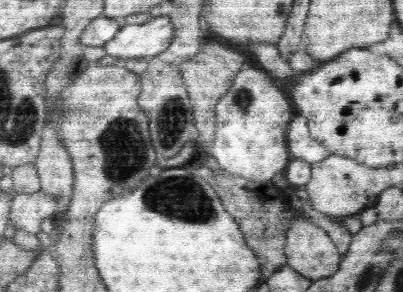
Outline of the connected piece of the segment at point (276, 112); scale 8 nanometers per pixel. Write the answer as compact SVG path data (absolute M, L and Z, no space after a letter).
M244 63L239 70L232 87L215 107L215 138L211 147L211 156L216 158L219 168L230 174L242 176L255 181L270 182L278 172L284 173L292 156L287 146L289 122L295 117L296 111L286 94L275 84L276 80L262 70L256 70Z

